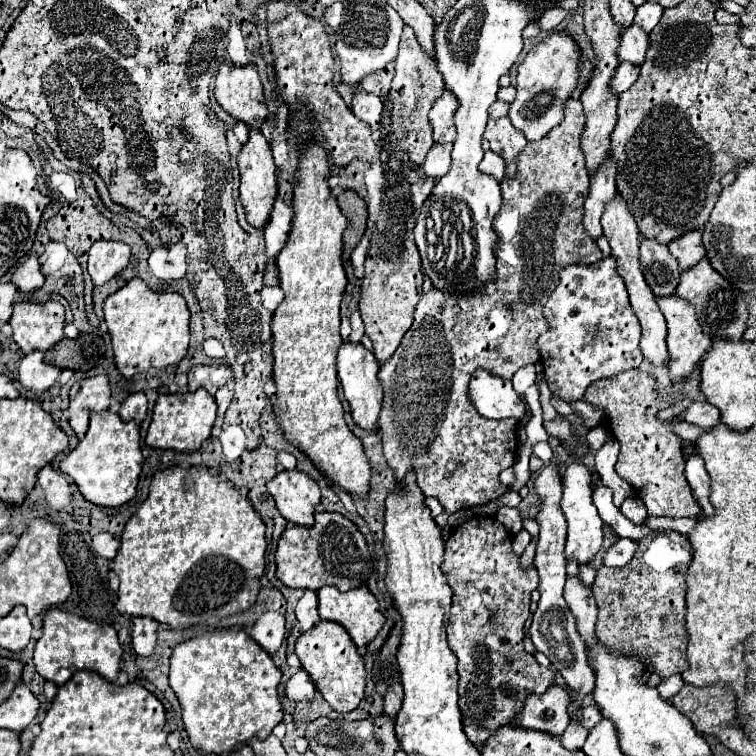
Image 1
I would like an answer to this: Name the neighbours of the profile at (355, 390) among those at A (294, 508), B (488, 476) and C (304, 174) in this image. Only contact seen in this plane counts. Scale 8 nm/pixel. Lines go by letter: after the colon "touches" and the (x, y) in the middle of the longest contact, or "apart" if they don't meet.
A: apart
B: touches (383, 396)
C: touches (336, 363)

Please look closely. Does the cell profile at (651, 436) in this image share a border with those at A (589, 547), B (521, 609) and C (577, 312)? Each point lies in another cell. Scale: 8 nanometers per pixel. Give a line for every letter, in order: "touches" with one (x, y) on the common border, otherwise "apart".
A: apart
B: apart
C: touches (606, 377)

